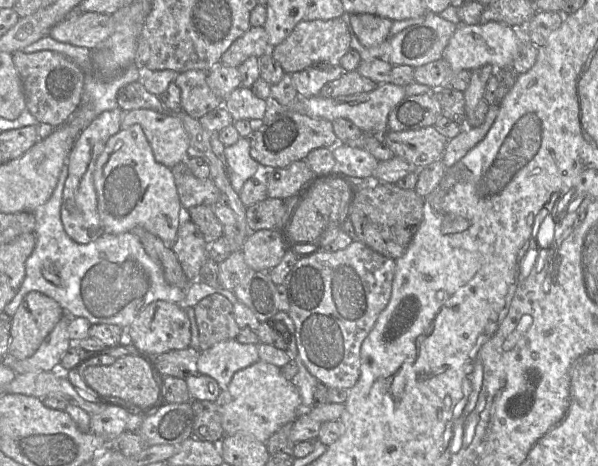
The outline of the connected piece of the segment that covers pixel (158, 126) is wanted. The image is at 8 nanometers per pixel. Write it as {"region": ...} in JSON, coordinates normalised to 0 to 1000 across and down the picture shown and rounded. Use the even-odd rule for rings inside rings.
{"region":[[[222,234],[207,242],[202,275],[209,277],[224,266],[236,270],[247,305],[253,311],[263,348],[288,361],[314,337],[316,288],[304,260],[291,245],[266,242],[253,234]]]}

